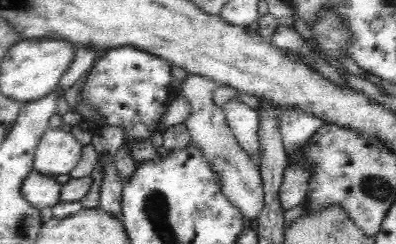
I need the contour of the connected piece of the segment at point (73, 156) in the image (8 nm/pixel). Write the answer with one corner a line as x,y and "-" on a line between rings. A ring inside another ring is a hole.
59,128
48,129
43,133
42,139
38,142
33,159
34,173
45,176
58,176
69,174
82,157
84,146
74,138
72,131
66,132

